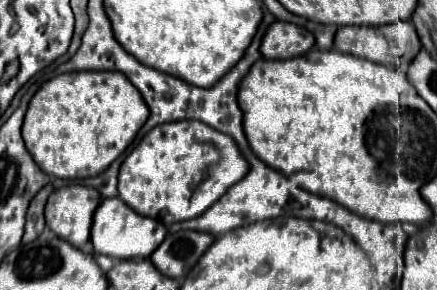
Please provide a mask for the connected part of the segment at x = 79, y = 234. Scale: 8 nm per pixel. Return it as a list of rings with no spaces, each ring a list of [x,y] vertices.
[[[64,186],[50,194],[46,202],[46,226],[60,238],[84,248],[90,240],[92,216],[100,204],[100,192],[90,186]]]

